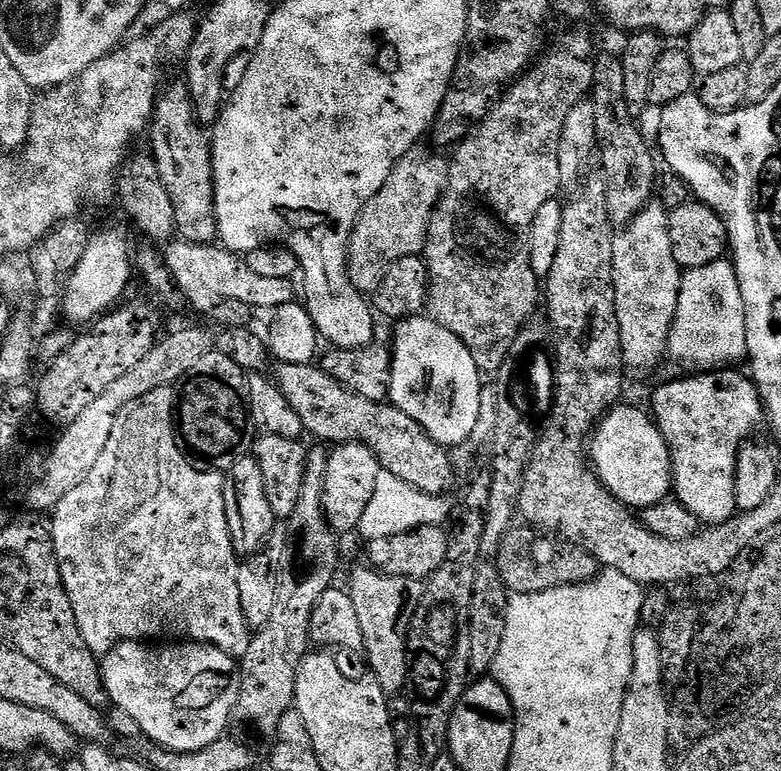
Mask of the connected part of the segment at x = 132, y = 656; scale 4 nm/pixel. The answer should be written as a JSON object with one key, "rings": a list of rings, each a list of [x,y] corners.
{"rings":[[[125,640],[111,648],[102,660],[102,688],[108,691],[112,704],[121,708],[138,727],[145,737],[174,752],[200,751],[217,740],[216,720],[210,714],[213,703],[224,691],[224,680],[216,672],[211,672],[204,664],[192,657],[191,647],[164,648],[168,646],[149,646],[144,642]]]}

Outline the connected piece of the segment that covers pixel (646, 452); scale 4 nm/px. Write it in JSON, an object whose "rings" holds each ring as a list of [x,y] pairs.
{"rings":[[[618,404],[603,413],[600,429],[599,424],[595,429],[592,452],[590,448],[591,467],[596,479],[621,504],[632,510],[654,507],[670,492],[672,460],[668,457],[668,447],[656,421],[645,409],[643,412],[632,404]]]}

